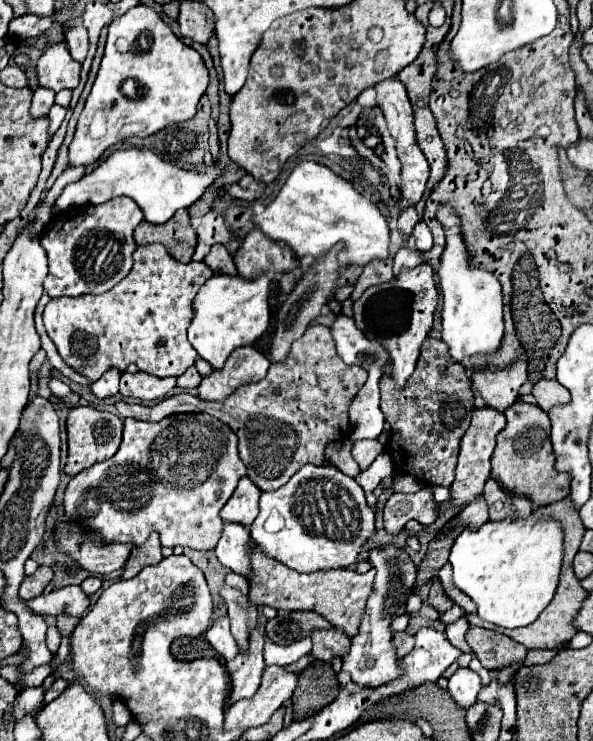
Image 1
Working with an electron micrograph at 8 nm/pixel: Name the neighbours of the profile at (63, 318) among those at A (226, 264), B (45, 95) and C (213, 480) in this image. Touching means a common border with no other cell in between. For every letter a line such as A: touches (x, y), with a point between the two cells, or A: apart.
A: touches (208, 267)
B: apart
C: apart

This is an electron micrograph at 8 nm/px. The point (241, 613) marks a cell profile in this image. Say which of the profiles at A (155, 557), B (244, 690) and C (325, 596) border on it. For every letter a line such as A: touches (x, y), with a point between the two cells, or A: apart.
A: apart
B: touches (248, 640)
C: touches (250, 601)

